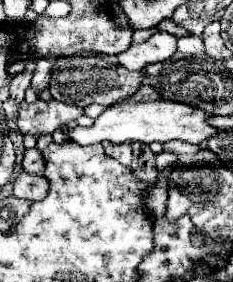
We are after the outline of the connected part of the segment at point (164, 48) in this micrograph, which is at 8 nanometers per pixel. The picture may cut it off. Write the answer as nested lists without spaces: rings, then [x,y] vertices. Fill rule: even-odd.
[[[156,32],[146,42],[138,46],[130,46],[126,52],[118,54],[118,62],[126,70],[132,70],[132,72],[142,70],[150,64],[170,58],[176,52],[176,42],[178,42],[178,36],[168,32]]]

